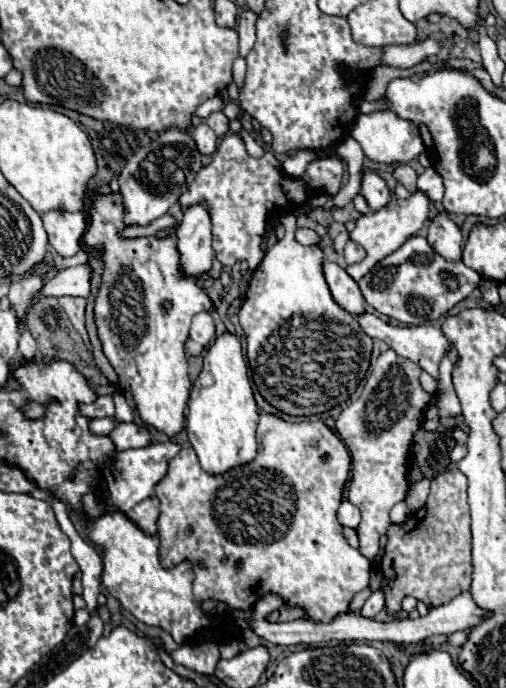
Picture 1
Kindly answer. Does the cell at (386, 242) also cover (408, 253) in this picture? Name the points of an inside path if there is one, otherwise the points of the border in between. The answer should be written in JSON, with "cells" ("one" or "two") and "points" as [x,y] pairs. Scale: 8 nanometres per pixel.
{"cells":"two","points":[[365,276],[369,270],[373,269],[373,266],[377,265],[377,262],[395,252],[411,236],[421,234]]}

